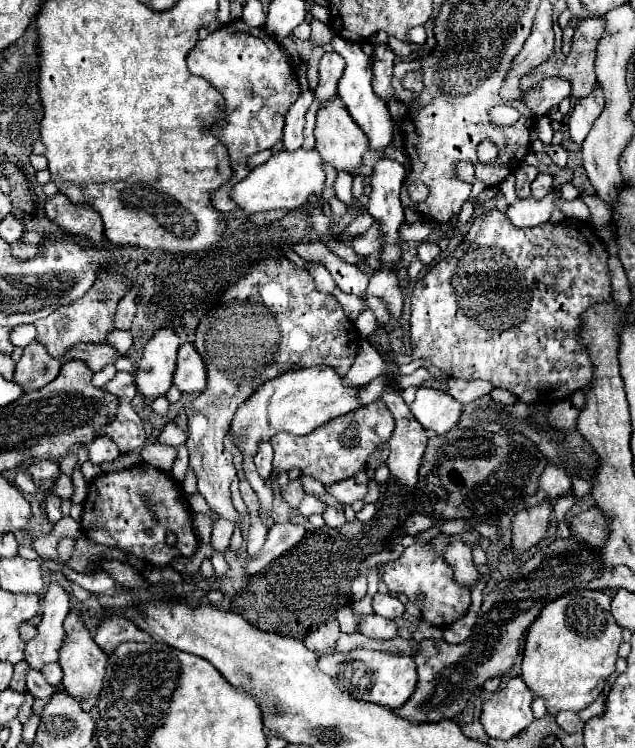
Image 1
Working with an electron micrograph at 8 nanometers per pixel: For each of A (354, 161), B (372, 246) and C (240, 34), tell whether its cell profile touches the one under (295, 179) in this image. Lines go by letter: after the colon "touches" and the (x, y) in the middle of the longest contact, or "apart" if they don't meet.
A: touches (319, 154)
B: apart
C: touches (232, 189)

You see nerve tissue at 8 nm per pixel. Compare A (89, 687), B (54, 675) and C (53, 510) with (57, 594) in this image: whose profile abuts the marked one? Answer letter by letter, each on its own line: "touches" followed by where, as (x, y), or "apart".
A: touches (64, 633)
B: touches (48, 663)
C: apart

